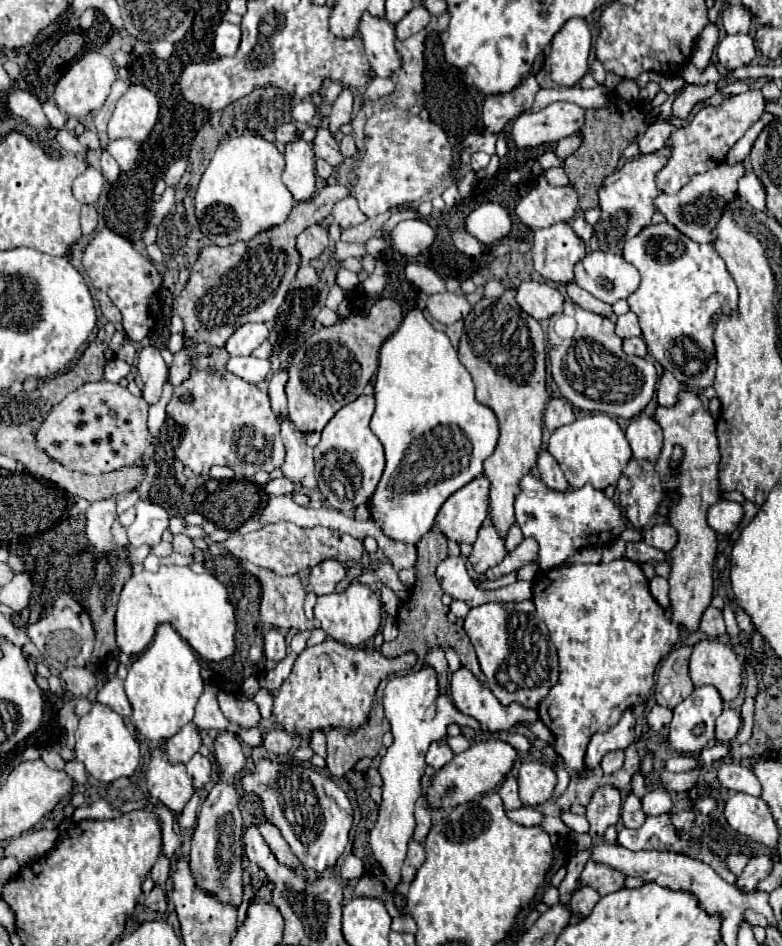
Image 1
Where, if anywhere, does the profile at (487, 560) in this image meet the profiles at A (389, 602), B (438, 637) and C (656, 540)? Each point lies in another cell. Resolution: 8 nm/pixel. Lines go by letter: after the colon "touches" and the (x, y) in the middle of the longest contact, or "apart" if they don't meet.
A: apart
B: apart
C: apart

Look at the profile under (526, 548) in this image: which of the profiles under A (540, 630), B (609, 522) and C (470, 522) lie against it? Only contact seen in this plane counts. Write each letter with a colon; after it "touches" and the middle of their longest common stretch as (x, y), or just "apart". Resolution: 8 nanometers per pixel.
A: apart
B: touches (533, 538)
C: apart

